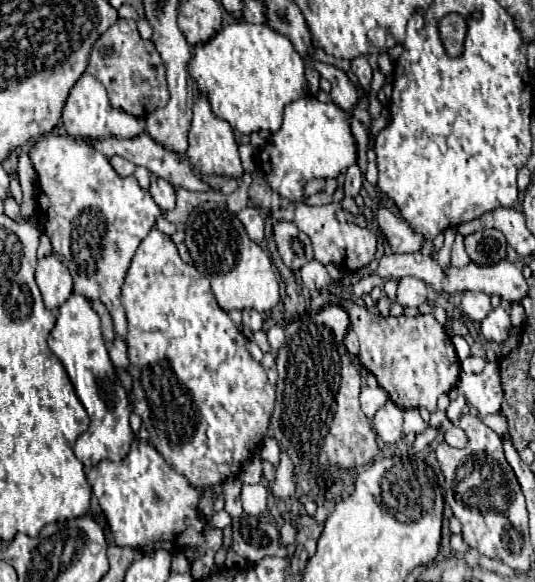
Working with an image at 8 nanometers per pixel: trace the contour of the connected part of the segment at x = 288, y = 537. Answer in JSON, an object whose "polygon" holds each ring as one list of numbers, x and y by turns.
{"polygon":[[287,520,287,522,281,526,279,532,281,537,280,541,283,542,283,546,293,544,295,538,297,538,297,528,295,528,295,524,293,524,291,520]]}

